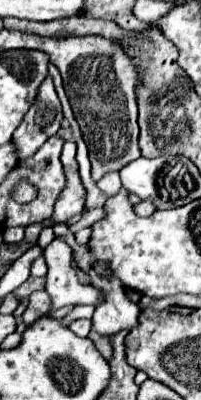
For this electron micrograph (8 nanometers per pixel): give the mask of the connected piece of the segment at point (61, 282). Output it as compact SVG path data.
M55 237L45 249L47 261L47 293L53 309L61 305L97 305L103 298L91 285L83 285L71 265L71 247Z

